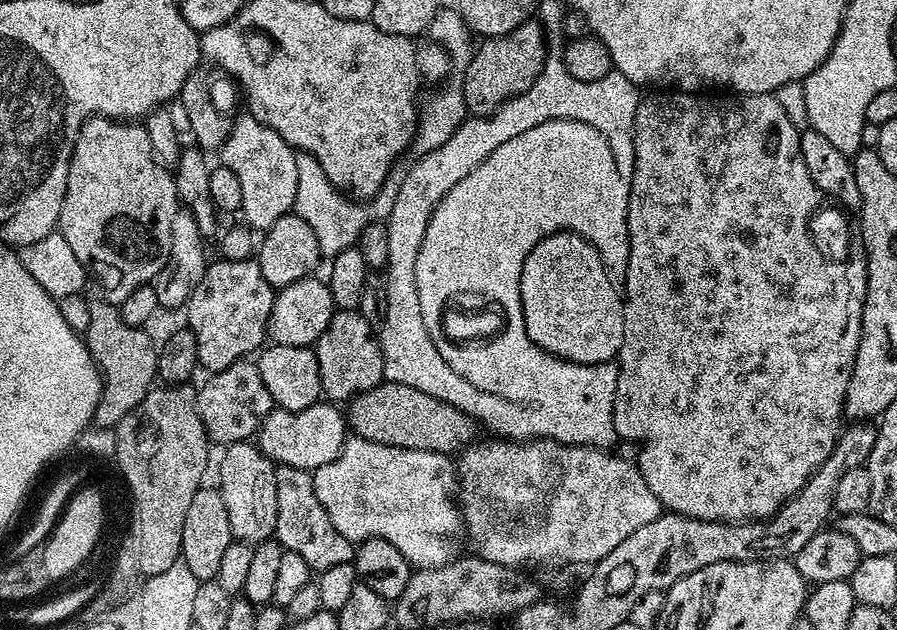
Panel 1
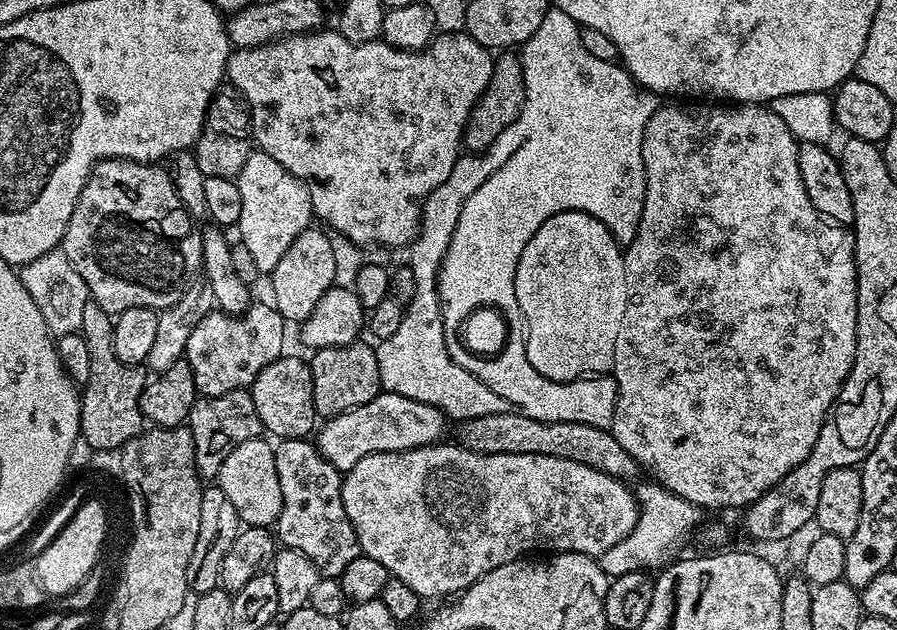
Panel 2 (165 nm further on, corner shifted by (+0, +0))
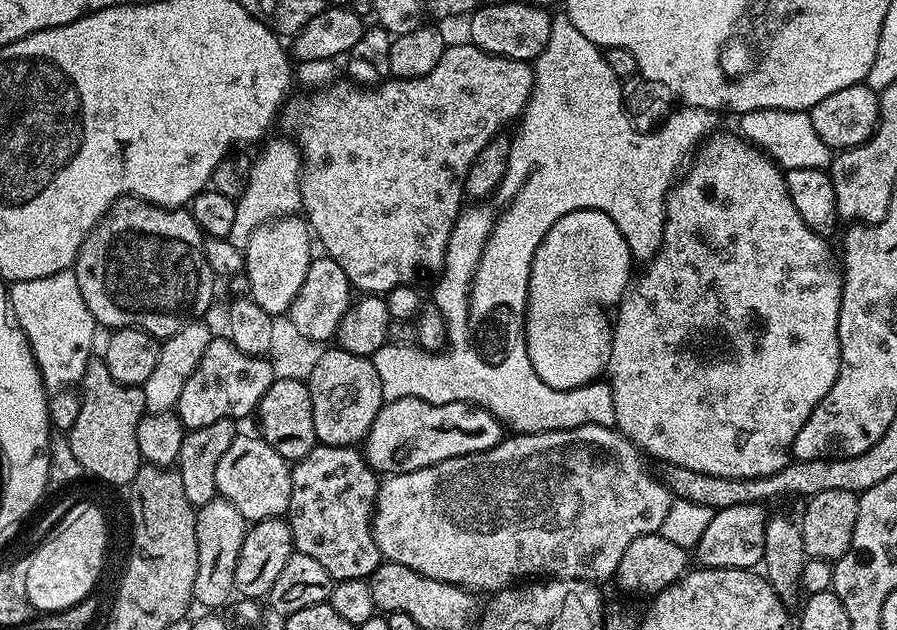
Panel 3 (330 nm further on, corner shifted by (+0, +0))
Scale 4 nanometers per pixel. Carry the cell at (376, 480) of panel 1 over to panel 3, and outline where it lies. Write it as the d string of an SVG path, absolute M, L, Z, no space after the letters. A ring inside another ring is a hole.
M587 424L586 426L578 426L574 429L558 429L553 432L526 433L524 435L512 434L485 452L466 454L458 458L446 458L446 462L438 462L434 466L426 466L413 472L396 472L395 474L385 475L380 480L380 488L376 492L376 506L372 513L372 533L374 534L374 540L378 542L380 555L385 561L398 562L398 566L410 566L410 570L418 570L418 574L426 574L426 578L438 578L438 582L450 582L454 586L469 589L476 594L481 594L480 592L492 594L499 589L515 585L525 578L555 578L558 580L586 580L589 582L601 582L600 580L611 581L615 572L618 570L618 562L621 561L622 554L625 553L630 542L636 538L641 538L643 535L659 533L660 527L665 521L668 511L671 509L674 499L672 493L668 491L668 487L665 486L663 480L657 478L654 472L648 469L647 463L649 464L649 461L646 459L645 453L636 447L636 443L633 440L627 440L615 427L607 428L606 426L598 426L597 424Z

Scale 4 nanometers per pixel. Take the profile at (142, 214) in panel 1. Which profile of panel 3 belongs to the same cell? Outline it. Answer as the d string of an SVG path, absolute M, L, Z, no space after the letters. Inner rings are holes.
M122 196L115 200L108 213L82 242L74 265L78 290L82 290L82 298L86 298L86 306L97 325L104 327L105 324L108 330L141 328L157 338L167 338L181 332L185 324L193 319L192 307L199 292L202 307L208 308L212 304L212 291L217 281L210 266L204 262L205 239L191 211L159 208L138 196Z

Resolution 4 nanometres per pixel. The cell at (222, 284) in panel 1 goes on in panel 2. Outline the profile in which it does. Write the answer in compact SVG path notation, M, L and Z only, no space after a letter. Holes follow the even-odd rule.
M253 303L239 316L210 310L198 322L186 342L183 359L194 370L194 386L200 396L230 394L230 390L251 389L254 378L270 362L285 355L284 316L271 303Z

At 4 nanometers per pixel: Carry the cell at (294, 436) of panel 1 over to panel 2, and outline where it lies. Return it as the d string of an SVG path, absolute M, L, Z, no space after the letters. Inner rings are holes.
M381 391L370 402L346 414L338 414L323 421L314 443L326 459L340 471L349 472L362 458L375 452L405 452L411 448L421 448L427 444L439 444L445 439L444 431L450 425L448 416L426 402L402 398L402 394Z

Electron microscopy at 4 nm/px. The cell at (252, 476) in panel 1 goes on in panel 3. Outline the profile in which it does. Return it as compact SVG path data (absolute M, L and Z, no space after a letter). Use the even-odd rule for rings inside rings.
M237 434L226 454L218 461L218 470L214 473L217 493L230 501L234 510L242 514L249 522L257 520L275 520L283 517L290 506L292 489L292 469L289 461L278 454L259 435L244 436Z

